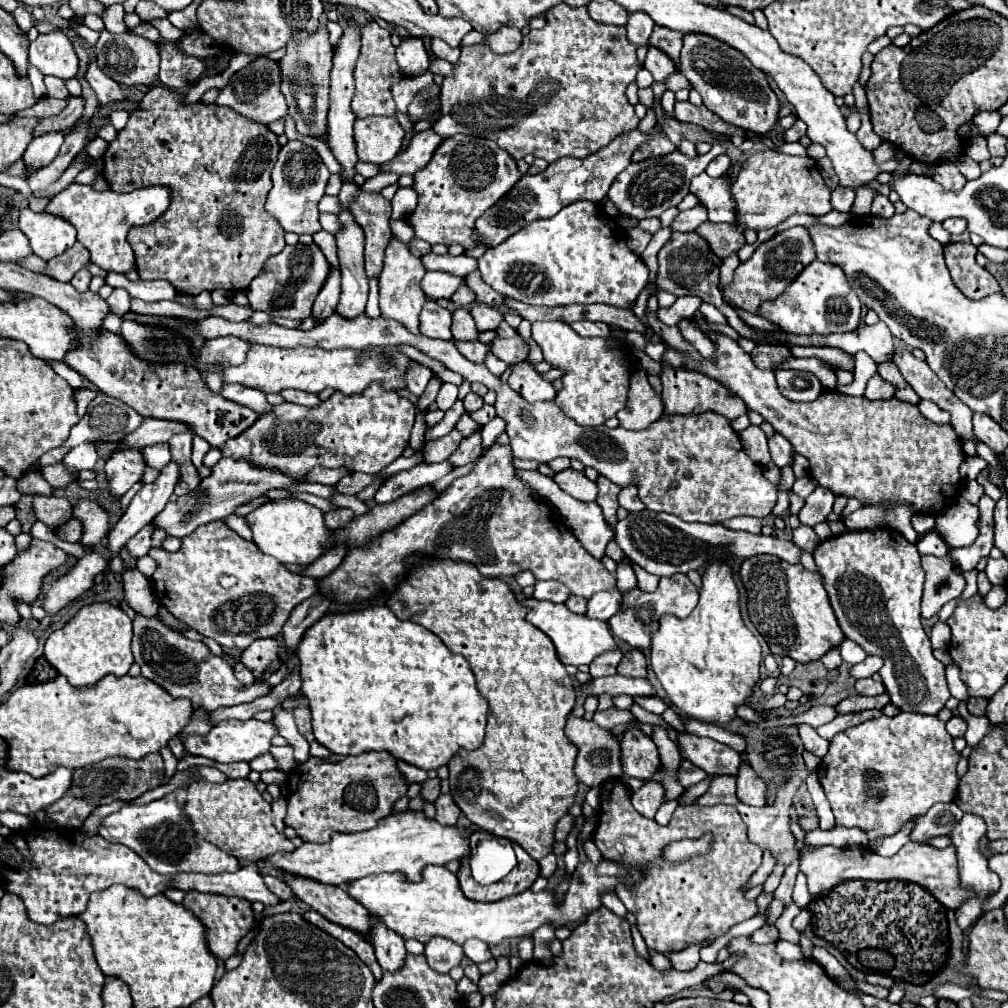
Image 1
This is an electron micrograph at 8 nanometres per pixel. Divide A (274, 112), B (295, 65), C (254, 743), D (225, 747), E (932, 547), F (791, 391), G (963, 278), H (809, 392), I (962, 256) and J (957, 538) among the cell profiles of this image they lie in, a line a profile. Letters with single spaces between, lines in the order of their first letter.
A
B
C D
E
F H
G I
J

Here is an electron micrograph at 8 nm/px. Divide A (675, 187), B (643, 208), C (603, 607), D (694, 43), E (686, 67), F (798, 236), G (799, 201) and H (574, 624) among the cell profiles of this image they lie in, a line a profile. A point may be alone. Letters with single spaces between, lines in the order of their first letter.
A B
C
D E
F
G
H

